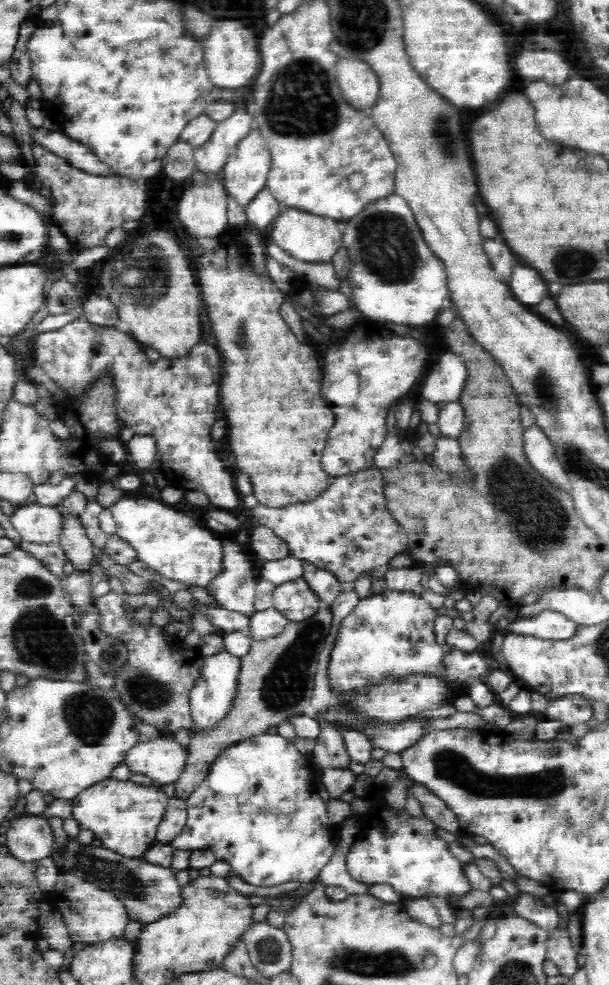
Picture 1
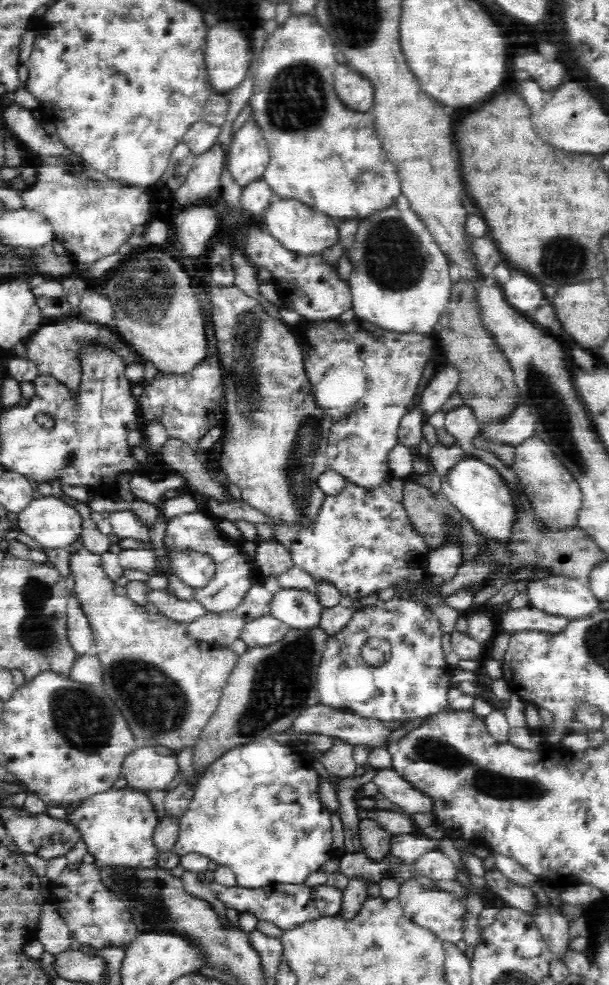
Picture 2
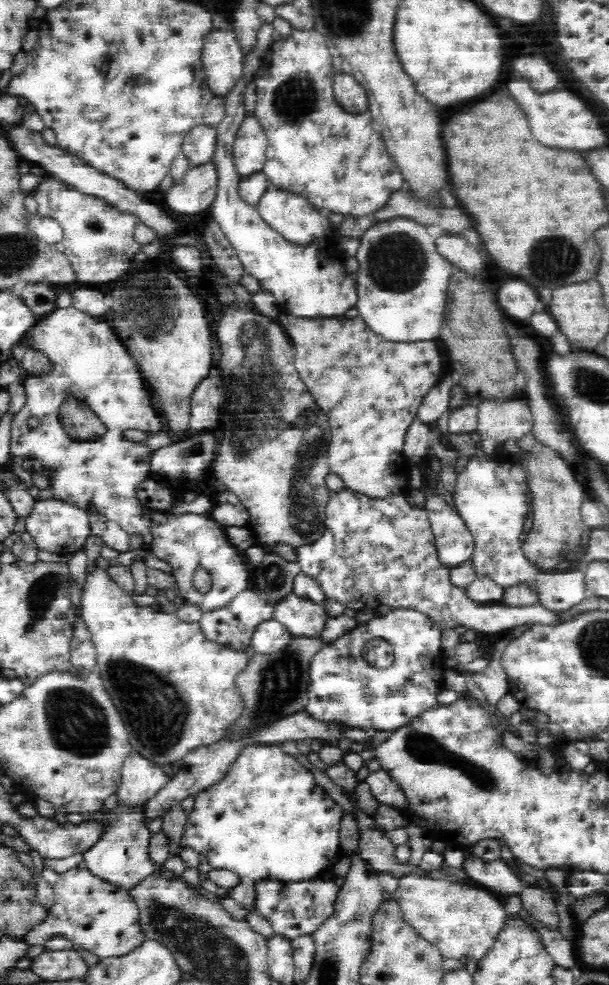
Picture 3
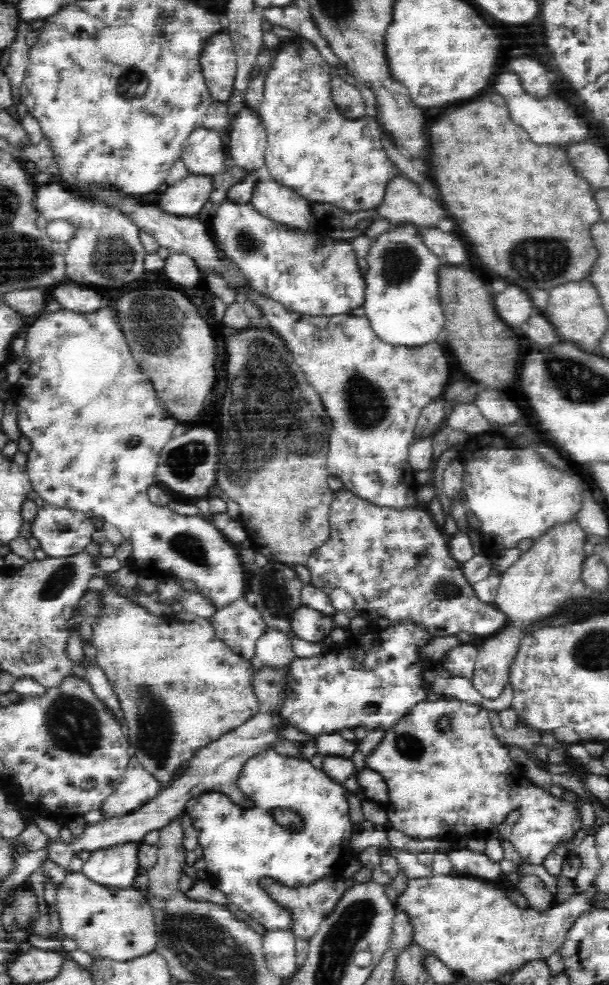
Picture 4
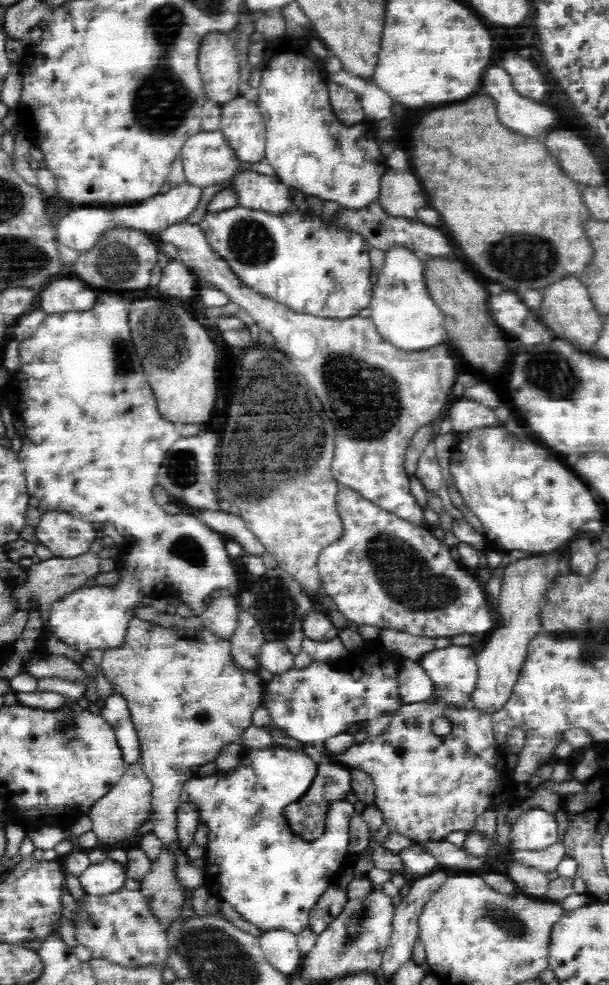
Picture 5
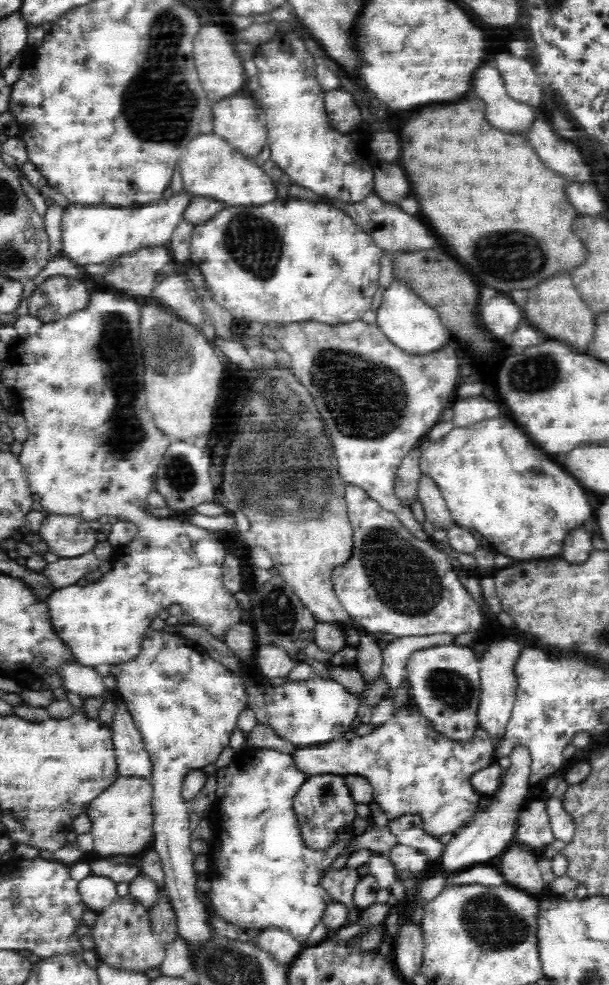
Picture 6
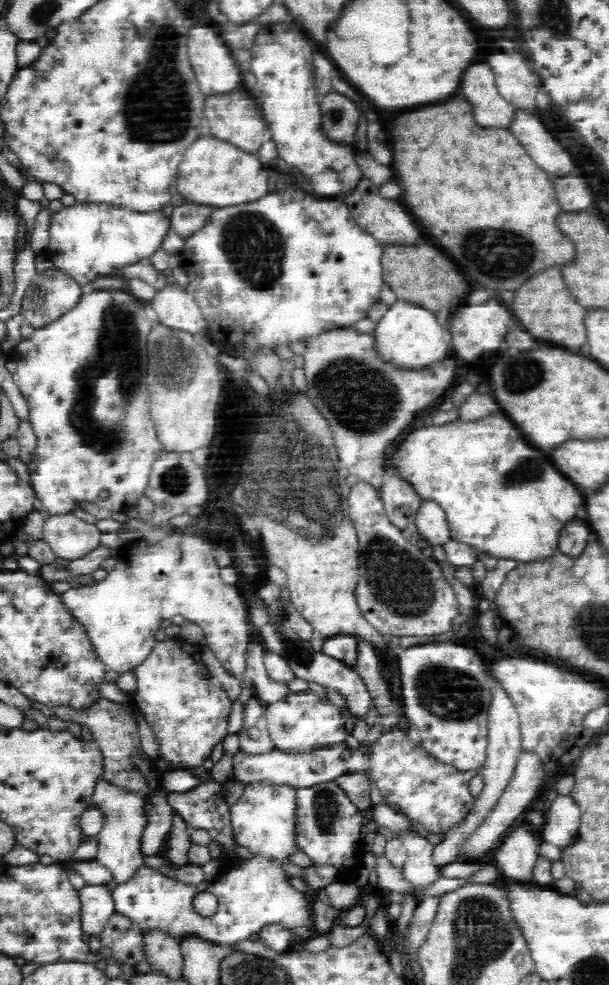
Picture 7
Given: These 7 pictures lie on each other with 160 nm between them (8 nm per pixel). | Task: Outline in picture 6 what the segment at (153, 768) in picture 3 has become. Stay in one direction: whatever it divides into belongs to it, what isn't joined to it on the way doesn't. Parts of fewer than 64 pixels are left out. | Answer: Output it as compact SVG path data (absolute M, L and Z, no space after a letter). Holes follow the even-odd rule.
M120 776L115 784L98 795L88 805L94 852L104 858L141 856L153 842L153 810L151 781L140 776Z

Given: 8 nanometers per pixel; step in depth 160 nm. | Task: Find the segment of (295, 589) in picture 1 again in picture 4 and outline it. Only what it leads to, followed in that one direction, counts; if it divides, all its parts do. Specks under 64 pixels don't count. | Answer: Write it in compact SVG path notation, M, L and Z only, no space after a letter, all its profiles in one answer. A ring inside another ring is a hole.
M300 605L289 616L292 637L311 643L321 643L332 632L332 617Z

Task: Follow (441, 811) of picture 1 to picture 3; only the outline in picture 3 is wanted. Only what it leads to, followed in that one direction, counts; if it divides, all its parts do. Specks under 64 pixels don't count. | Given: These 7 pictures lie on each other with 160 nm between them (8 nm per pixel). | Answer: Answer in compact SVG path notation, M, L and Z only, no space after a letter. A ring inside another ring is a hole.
M380 768L376 772L370 772L365 778L372 796L381 804L391 805L404 811L408 808L408 796L400 789L400 786L390 778L386 770Z

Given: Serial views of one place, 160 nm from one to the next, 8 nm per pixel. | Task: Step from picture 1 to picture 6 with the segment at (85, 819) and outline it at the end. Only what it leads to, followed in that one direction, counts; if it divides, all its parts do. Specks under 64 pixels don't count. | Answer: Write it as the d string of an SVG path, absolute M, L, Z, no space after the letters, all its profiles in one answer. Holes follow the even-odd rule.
M90 873L82 880L77 881L77 891L86 907L97 912L108 906L117 896L116 881L100 873Z

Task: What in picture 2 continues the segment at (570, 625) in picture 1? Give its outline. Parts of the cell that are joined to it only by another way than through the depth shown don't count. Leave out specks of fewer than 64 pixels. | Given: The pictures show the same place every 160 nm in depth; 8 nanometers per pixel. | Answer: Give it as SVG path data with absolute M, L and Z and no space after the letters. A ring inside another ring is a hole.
M530 604L520 609L510 608L504 613L498 612L496 618L499 630L512 635L534 630L544 634L559 634L564 631L570 621L565 616L549 615L546 612L536 610Z

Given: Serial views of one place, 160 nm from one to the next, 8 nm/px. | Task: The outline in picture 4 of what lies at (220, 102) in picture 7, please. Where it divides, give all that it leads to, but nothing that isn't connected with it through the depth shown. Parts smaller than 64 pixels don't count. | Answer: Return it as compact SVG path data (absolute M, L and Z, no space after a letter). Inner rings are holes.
M244 108L230 126L230 158L243 175L265 166L267 134L256 109Z

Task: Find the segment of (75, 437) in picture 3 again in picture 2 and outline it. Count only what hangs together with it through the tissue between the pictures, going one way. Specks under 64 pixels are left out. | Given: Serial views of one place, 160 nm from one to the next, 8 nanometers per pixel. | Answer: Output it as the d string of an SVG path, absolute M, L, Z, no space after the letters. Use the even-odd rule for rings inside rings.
M68 317L65 320L46 321L24 340L28 359L38 367L40 374L48 374L66 385L72 393L78 392L82 378L82 348L101 346L121 360L123 366L140 364L144 360L123 337L107 325L92 324L86 320Z

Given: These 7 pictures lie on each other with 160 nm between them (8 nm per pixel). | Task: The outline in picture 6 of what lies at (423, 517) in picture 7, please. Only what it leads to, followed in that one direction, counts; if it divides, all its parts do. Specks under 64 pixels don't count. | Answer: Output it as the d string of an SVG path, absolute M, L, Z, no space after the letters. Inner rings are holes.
M421 473L418 481L417 497L425 511L426 521L434 525L437 530L448 530L453 523L448 505L436 485L434 478Z

